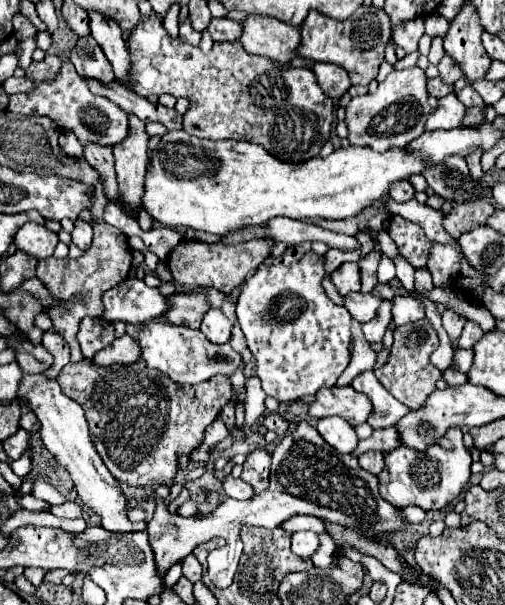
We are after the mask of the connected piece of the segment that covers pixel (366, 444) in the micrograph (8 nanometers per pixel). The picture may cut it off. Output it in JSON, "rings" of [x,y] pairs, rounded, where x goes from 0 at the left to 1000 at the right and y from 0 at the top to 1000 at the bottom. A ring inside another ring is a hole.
{"rings":[[[772,704],[772,707],[752,707],[752,711],[741,711],[741,717],[729,724],[729,727],[713,727],[709,740],[697,747],[701,754],[713,754],[729,744],[752,744],[752,747],[772,747],[776,740],[792,737],[792,714],[784,711],[784,704]]]}

